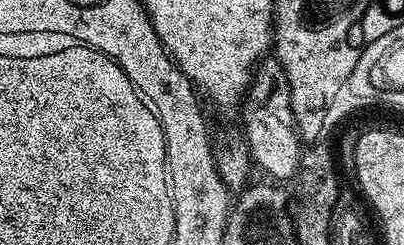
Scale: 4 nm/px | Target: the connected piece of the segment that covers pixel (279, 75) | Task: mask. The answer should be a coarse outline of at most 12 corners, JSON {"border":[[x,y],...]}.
{"border":[[282,64],[257,65],[242,103],[253,163],[295,179],[302,139]]}

